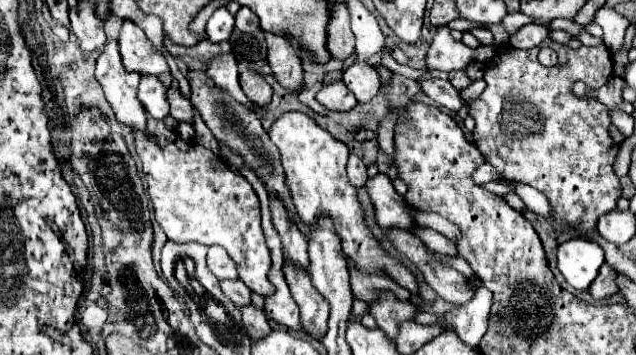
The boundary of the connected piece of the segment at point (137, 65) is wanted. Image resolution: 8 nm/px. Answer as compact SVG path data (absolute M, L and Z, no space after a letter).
M124 21L120 29L120 55L126 71L138 71L142 75L154 75L162 81L164 87L170 87L172 73L166 63L166 57L156 53L144 31L132 23Z

